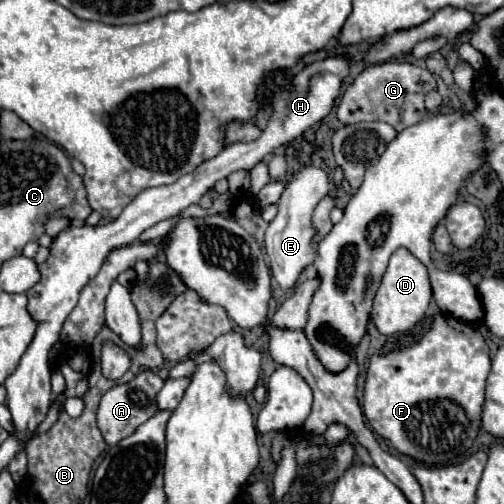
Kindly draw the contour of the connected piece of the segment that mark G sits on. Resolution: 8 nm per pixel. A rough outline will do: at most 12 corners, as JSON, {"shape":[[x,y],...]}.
{"shape":[[397,61],[369,65],[343,93],[345,125],[419,123],[435,77]]}

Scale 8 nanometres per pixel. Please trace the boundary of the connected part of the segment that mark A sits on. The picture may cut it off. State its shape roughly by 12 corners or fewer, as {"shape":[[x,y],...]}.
{"shape":[[151,369],[103,395],[97,427],[107,445],[159,411],[163,379]]}

